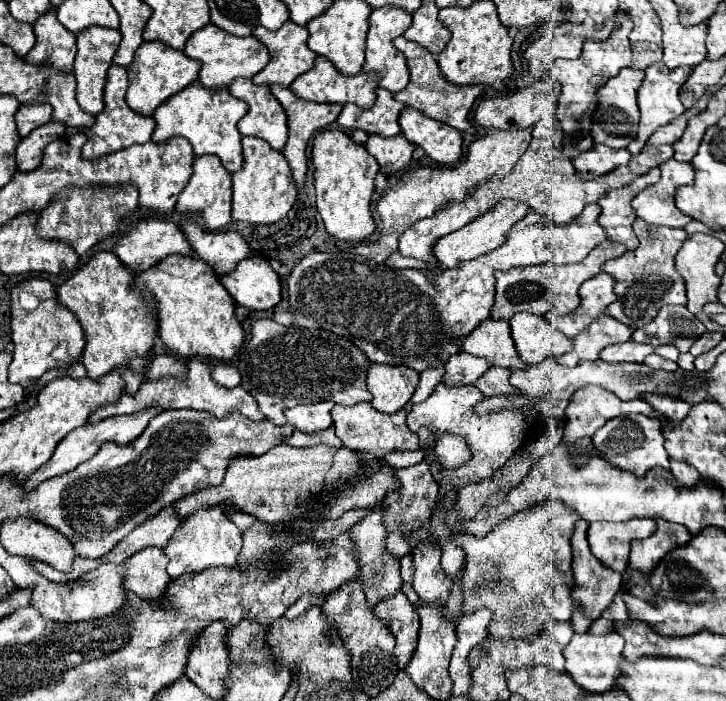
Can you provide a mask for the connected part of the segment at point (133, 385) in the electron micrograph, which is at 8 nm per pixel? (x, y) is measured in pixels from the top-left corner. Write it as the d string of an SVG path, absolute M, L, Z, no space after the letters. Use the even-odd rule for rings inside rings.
M126 370L126 394L134 394L140 386L140 382L144 382L144 376L136 370Z

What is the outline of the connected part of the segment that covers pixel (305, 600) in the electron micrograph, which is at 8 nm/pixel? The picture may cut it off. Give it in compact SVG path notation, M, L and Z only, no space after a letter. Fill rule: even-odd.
M306 594L306 596L302 596L302 598L286 612L286 616L288 616L288 620L294 620L294 618L298 618L302 612L306 612L308 608L312 608L314 604L316 604L316 606L322 606L322 602L324 602L324 596L322 596L322 594L320 594L320 596Z

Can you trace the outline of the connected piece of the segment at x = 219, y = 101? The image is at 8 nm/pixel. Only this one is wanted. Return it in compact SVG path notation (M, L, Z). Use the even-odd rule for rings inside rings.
M192 82L184 90L176 92L168 102L162 102L156 112L156 130L152 134L152 142L166 142L174 136L186 136L194 148L194 154L214 154L220 158L222 166L232 174L242 168L242 146L236 124L240 118L248 114L248 104L244 100L234 98L226 88L210 90L198 82Z

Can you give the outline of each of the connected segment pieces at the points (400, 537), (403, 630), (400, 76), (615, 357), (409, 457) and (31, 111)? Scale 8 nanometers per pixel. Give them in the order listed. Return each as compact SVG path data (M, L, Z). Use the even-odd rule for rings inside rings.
M396 532L396 534L388 534L388 538L386 538L386 546L388 546L388 554L392 554L394 558L404 558L406 554L408 554L408 542L406 542L406 536L408 534L400 534L400 532Z
M398 590L392 598L384 598L382 602L378 602L374 608L374 614L378 614L378 610L380 610L380 620L388 626L388 630L396 638L394 656L398 660L398 666L406 668L418 642L416 608L410 604L406 594Z
M382 6L382 8L376 8L372 10L370 18L368 18L368 38L366 38L366 62L364 62L364 70L370 72L378 72L380 74L380 86L390 90L390 92L398 92L398 90L404 90L404 86L408 84L408 78L410 78L410 72L408 72L408 66L406 66L406 58L402 52L398 52L394 48L394 38L396 36L402 36L408 26L412 24L412 14L406 12L406 10L400 10L398 6Z
M634 340L630 342L624 342L624 344L616 344L616 346L606 346L602 352L600 352L600 358L604 362L644 362L644 358L648 354L652 354L654 348L648 346L648 344L638 344Z
M414 450L414 452L392 452L384 456L384 462L390 464L392 468L406 468L412 464L418 464L424 460L424 450Z
M22 104L16 114L16 126L18 134L24 138L34 128L46 124L52 118L52 106L50 104Z

